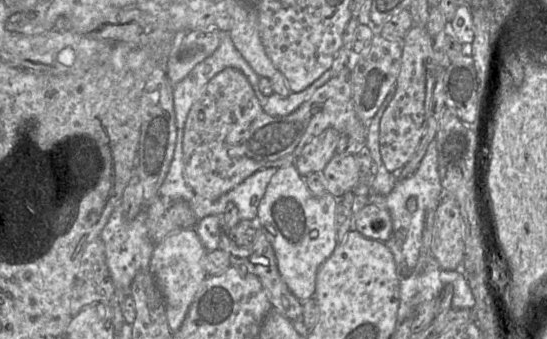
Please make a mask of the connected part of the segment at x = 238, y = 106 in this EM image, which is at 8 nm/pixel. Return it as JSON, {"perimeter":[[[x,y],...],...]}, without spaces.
{"perimeter":[[[228,67],[210,80],[187,116],[183,134],[184,178],[196,195],[204,199],[216,200],[259,170],[280,169],[293,165],[303,147],[326,129],[333,128],[339,134],[342,134],[355,130],[364,124],[367,123],[363,123],[354,110],[351,68],[345,69],[332,77],[322,87],[318,88],[308,101],[291,114],[272,117],[262,109],[245,75],[238,69]]]}

